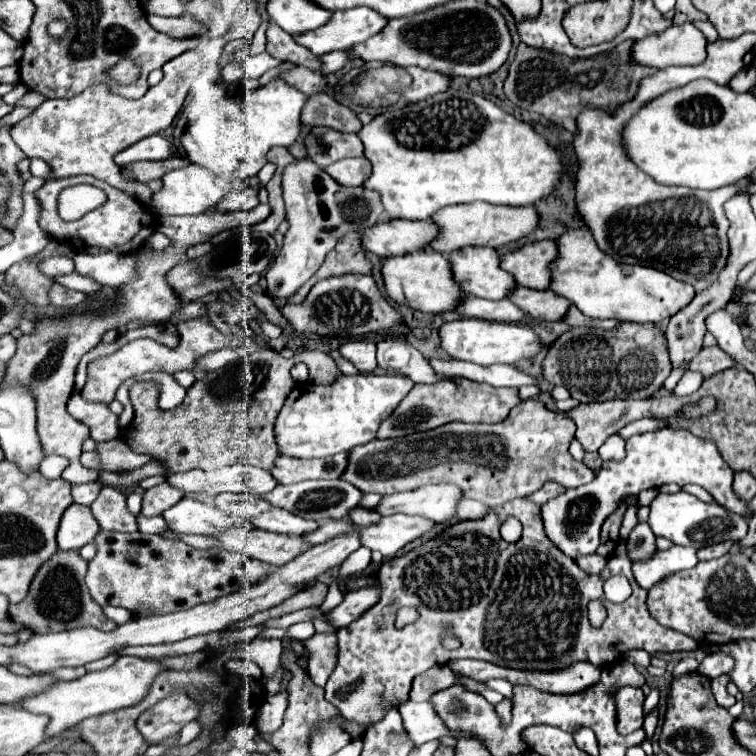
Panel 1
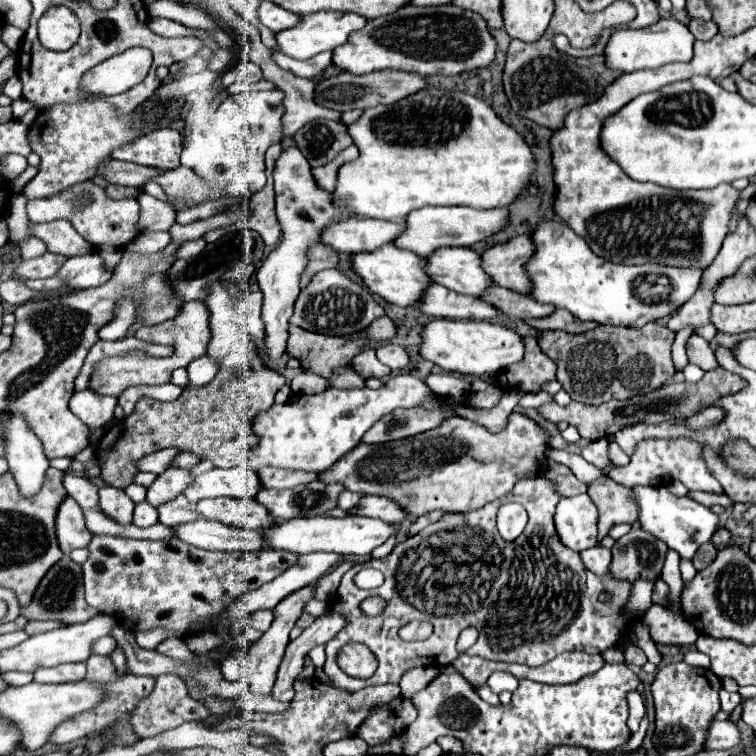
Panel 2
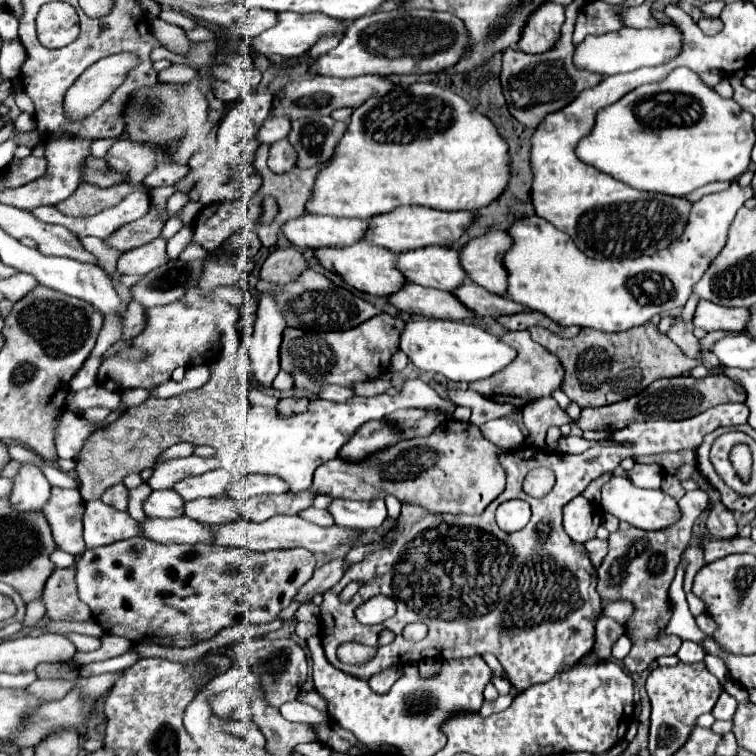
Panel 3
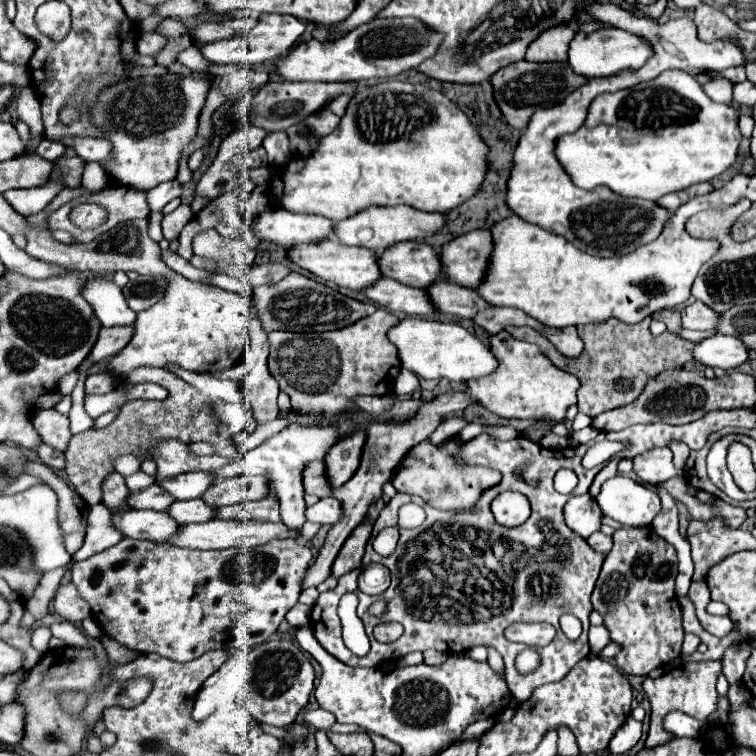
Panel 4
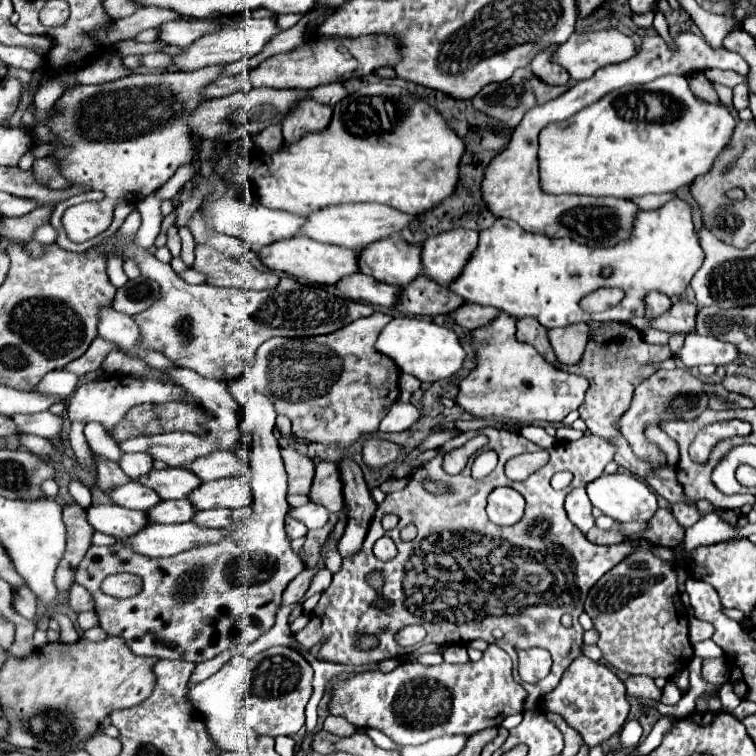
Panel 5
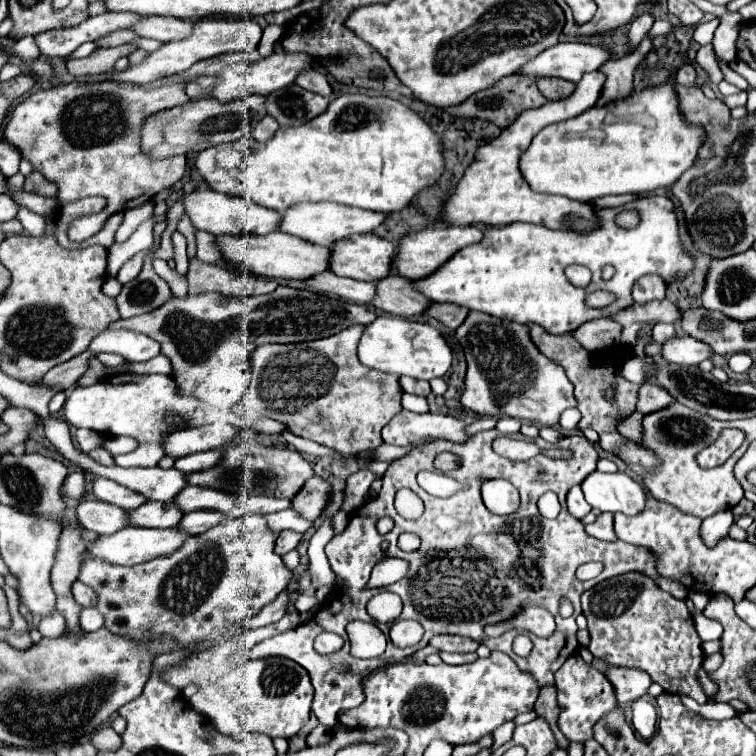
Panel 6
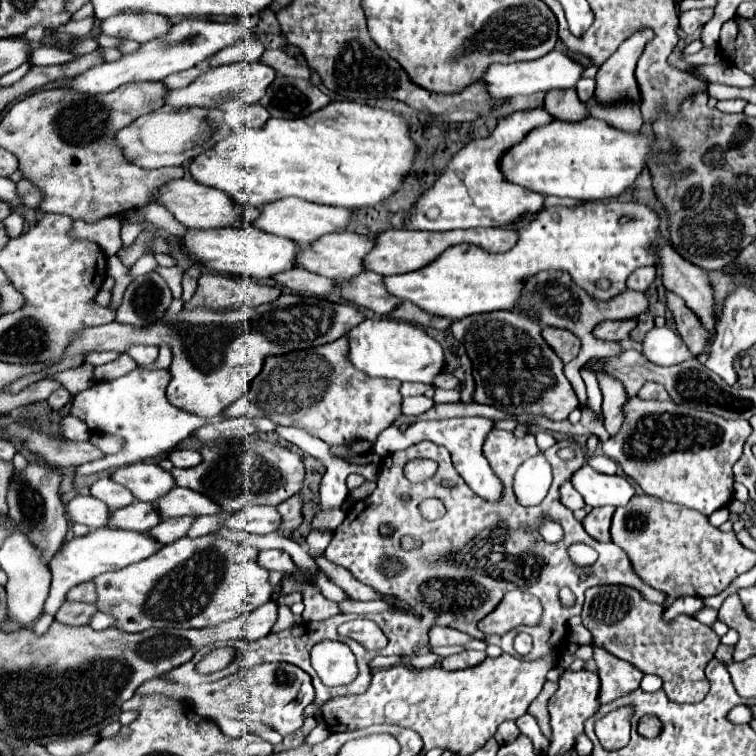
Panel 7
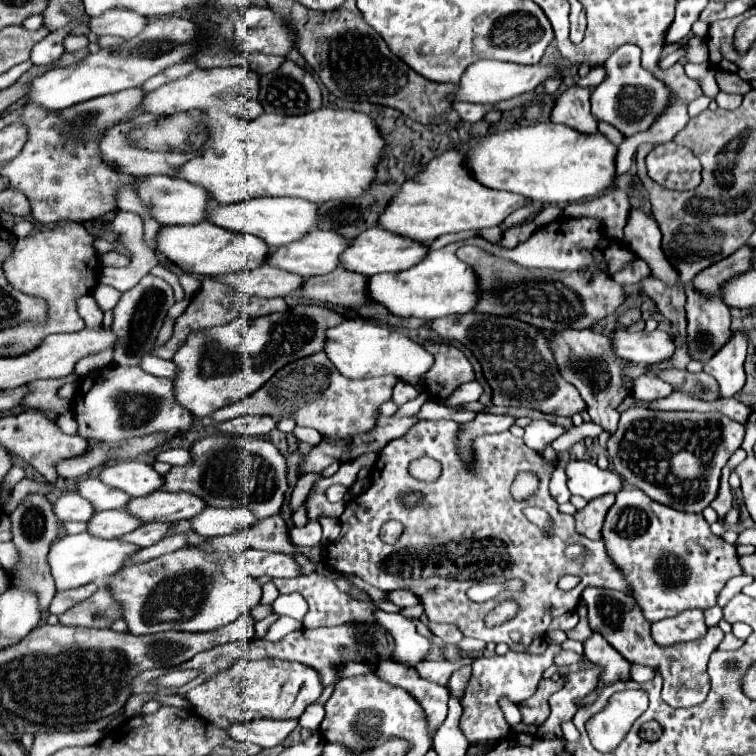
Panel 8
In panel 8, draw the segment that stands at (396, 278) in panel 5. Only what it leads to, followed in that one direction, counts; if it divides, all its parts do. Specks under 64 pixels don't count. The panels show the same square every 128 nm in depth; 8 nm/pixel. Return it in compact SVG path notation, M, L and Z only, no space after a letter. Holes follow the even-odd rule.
M316 230L304 236L304 240L298 240L296 244L286 244L272 250L268 264L276 268L284 268L288 272L296 272L304 278L322 276L322 274L330 274L340 266L340 256L346 248L348 248L348 240L344 236ZM302 268L318 268L318 272L302 270Z

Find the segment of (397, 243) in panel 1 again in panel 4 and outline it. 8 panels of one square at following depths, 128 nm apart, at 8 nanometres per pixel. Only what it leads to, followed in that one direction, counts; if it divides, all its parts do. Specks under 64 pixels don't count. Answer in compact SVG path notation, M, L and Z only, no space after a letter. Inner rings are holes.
M284 208L268 210L254 222L254 232L268 242L294 248L306 242L326 240L332 234L334 222L316 214L296 214Z

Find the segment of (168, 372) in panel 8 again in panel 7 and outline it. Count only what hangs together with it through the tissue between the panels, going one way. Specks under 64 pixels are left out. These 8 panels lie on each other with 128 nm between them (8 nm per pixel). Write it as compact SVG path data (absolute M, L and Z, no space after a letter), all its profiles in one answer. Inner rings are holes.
M136 344L126 350L130 358L136 360L136 364L152 364L158 358L158 346L146 346L146 344Z

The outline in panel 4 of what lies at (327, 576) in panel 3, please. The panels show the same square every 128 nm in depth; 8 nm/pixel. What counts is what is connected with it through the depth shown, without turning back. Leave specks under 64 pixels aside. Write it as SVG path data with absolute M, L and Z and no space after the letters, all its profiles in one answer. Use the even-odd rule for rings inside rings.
M362 522L352 532L352 536L348 536L348 540L340 548L340 552L338 552L338 556L336 556L334 564L332 564L330 576L340 578L342 574L346 574L352 568L358 568L360 566L360 560L362 560L362 554L364 554L364 546L366 546L366 542L370 538L370 532L372 532L372 524Z

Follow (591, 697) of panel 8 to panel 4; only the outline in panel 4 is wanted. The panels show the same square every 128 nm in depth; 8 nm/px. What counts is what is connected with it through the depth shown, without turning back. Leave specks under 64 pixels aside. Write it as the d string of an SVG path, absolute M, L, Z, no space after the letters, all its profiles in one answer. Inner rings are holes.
M720 660L716 662L686 662L678 668L672 668L664 672L660 678L646 678L644 680L644 690L648 694L650 706L652 706L652 716L650 716L650 732L646 738L646 748L656 748L666 744L668 740L674 738L672 732L664 730L664 716L668 712L684 712L696 720L706 722L708 714L716 710L718 694L716 694L716 678L718 672L722 670Z

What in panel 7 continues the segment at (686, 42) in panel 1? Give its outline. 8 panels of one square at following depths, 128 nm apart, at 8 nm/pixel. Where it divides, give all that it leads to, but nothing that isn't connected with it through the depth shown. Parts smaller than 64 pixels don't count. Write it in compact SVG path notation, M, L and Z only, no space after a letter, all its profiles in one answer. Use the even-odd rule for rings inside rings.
M552 50L546 56L530 62L514 62L514 64L492 64L488 68L484 80L488 82L488 92L492 98L512 98L520 94L534 94L540 90L552 90L552 88L574 88L576 82L582 78L584 66L576 60L572 60L568 54L560 50Z

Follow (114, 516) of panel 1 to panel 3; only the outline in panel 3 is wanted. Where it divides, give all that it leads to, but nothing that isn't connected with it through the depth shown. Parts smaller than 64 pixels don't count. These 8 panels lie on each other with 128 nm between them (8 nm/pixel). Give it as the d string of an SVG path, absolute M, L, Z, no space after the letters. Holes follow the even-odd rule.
M124 484L112 486L102 494L102 502L116 508L116 510L126 510L128 508L128 488Z

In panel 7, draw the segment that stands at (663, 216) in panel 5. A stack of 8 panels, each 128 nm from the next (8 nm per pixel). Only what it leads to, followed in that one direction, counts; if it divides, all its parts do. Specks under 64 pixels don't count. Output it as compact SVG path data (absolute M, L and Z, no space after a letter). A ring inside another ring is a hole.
M588 202L584 206L548 206L538 212L528 224L518 228L518 242L502 254L486 252L474 244L456 244L444 250L436 262L420 268L416 272L386 276L386 288L402 300L418 304L428 314L446 316L460 320L464 316L508 310L518 312L526 318L538 320L532 310L520 310L518 300L526 278L542 270L566 270L572 282L586 290L594 300L608 302L626 290L626 278L642 266L656 264L656 244L660 240L660 216L652 206L638 202ZM630 214L634 220L620 226L618 218ZM600 260L610 260L612 264L602 264ZM608 278L612 286L600 290L594 286L596 280Z

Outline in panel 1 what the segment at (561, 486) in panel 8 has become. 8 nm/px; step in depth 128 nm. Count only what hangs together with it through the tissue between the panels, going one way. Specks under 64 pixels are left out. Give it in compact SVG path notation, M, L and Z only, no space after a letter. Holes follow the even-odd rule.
M662 428L628 438L624 460L604 460L602 468L596 474L596 480L580 488L566 490L564 494L548 500L540 508L540 516L544 522L544 532L552 540L552 544L556 544L556 548L562 550L568 558L576 560L578 556L596 552L600 544L600 528L622 500L638 496L642 490L660 488L670 482L678 486L698 484L708 490L712 498L726 510L750 518L752 512L748 508L748 502L734 492L732 480L734 470L722 460L718 448L712 442L700 440L688 430Z

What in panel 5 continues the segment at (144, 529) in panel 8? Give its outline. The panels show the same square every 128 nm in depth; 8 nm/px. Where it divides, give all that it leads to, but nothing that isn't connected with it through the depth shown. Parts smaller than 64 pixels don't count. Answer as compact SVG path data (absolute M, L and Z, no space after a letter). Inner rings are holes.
M200 510L196 512L194 522L204 528L228 528L234 524L234 510Z

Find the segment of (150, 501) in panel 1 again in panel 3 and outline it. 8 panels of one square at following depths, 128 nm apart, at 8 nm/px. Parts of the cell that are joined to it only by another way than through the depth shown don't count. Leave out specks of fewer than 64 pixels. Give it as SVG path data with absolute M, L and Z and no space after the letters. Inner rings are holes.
M188 456L188 458L168 460L154 468L154 474L148 480L148 486L152 490L170 490L176 482L180 482L188 476L200 476L214 468L220 468L220 460L216 460L216 458ZM192 468L198 468L198 470L192 470Z

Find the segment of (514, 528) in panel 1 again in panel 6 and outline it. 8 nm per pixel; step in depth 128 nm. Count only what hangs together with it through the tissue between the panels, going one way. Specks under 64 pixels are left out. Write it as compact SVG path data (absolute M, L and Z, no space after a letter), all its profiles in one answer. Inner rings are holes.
M486 480L482 484L482 498L486 508L498 516L510 516L520 508L518 490L508 480Z

